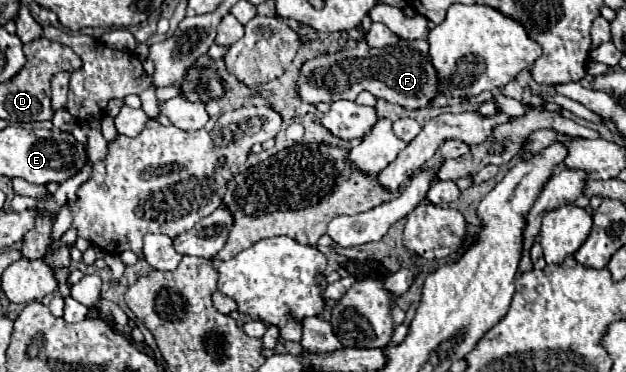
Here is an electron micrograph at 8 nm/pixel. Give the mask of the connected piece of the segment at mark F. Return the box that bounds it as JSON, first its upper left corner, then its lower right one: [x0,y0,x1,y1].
[298,40,438,110]

